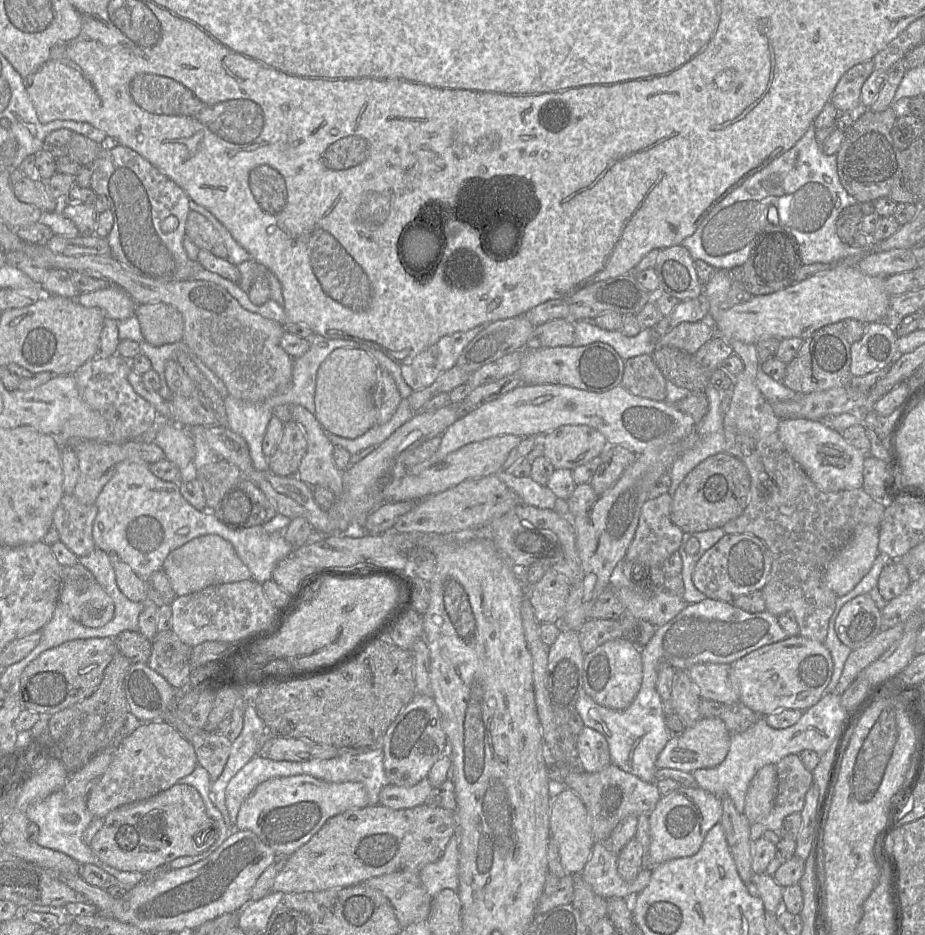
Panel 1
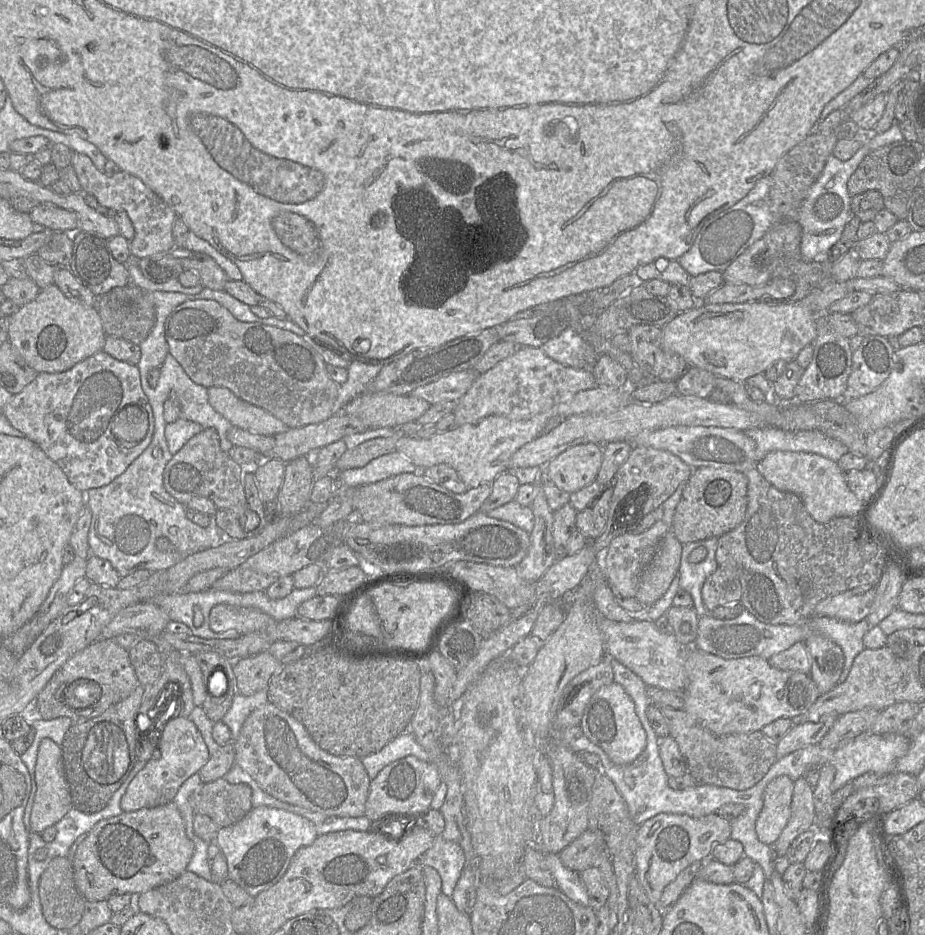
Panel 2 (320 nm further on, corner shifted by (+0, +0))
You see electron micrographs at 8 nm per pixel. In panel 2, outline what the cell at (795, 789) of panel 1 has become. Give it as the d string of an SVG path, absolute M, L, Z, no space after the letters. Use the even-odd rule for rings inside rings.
M802 776L794 781L790 817L779 838L772 845L774 857L785 856L795 838L807 830L814 829L814 822L813 788Z

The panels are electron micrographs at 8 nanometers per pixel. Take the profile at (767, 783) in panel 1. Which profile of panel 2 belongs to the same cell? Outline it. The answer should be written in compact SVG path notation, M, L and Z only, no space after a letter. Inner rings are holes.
M779 776L764 790L763 806L756 819L755 832L763 844L772 846L779 838L790 817L794 782Z

